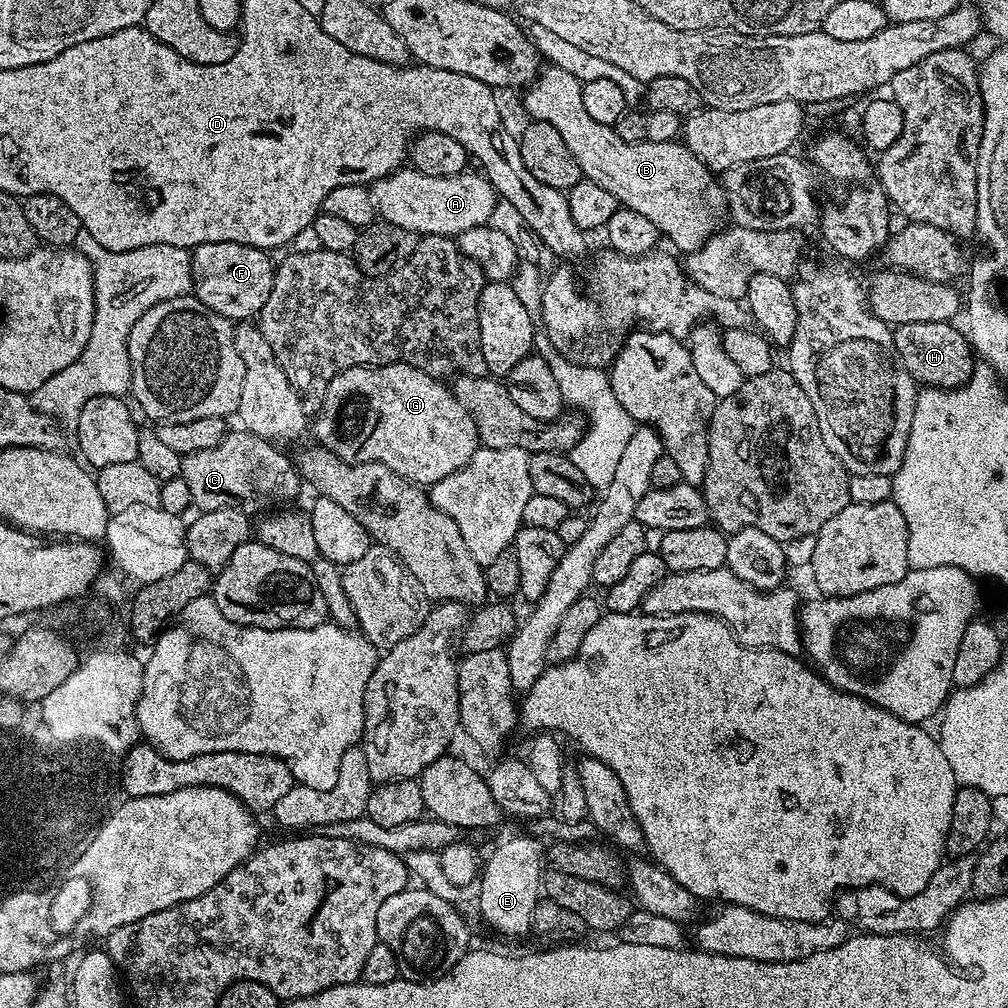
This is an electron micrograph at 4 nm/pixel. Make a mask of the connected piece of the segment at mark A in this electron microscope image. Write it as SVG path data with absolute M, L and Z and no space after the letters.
M404 166L373 182L370 186L372 205L385 224L414 230L421 237L458 238L474 226L489 223L492 211L496 209L498 197L492 181L487 175L479 175L465 170L458 176L427 176L411 166Z

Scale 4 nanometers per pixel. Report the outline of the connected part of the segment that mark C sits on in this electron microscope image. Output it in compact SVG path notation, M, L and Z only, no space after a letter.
M247 430L239 431L229 431L222 442L210 446L210 450L198 450L183 457L180 476L189 487L192 504L200 512L239 508L249 514L260 514L273 506L283 505L283 500L294 499L300 492L302 477L293 457L279 452L271 439L255 436Z

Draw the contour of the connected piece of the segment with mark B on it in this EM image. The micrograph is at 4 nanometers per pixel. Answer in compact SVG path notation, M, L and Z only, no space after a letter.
M547 68L523 93L524 108L532 115L529 117L554 126L562 134L566 150L574 154L581 173L602 186L602 190L610 190L623 207L650 218L661 237L673 244L673 249L681 248L684 254L698 251L717 233L722 224L720 219L726 216L724 190L717 177L716 180L712 177L713 169L703 164L683 142L654 142L647 138L633 142L620 137L613 125L594 122L586 114L586 106L582 106L581 81L564 68Z

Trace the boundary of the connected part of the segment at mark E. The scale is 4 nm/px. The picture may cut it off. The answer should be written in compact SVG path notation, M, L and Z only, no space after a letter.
M531 834L512 836L496 845L485 866L483 863L478 880L478 883L480 882L478 908L483 918L498 931L508 936L518 936L531 929L533 910L542 892L544 869L542 870L541 864L544 863L543 854L547 848L547 843L541 837L535 837Z

